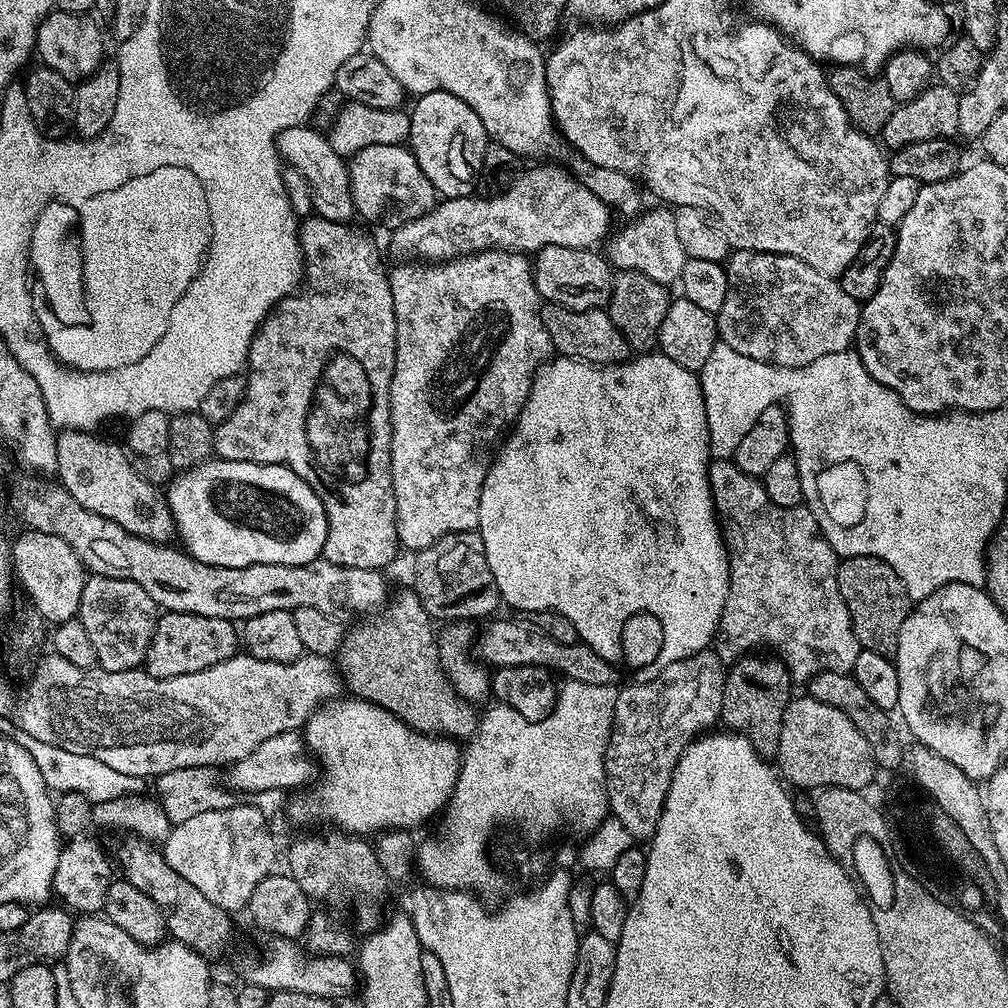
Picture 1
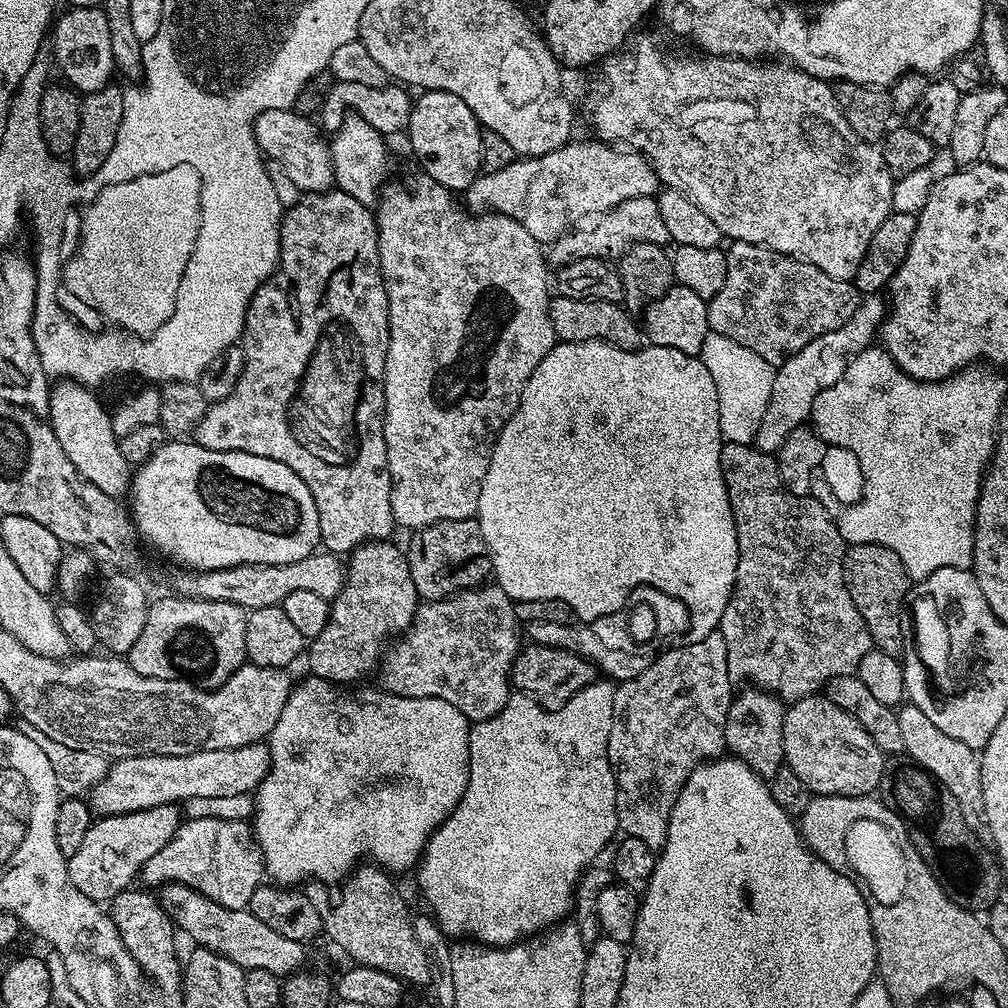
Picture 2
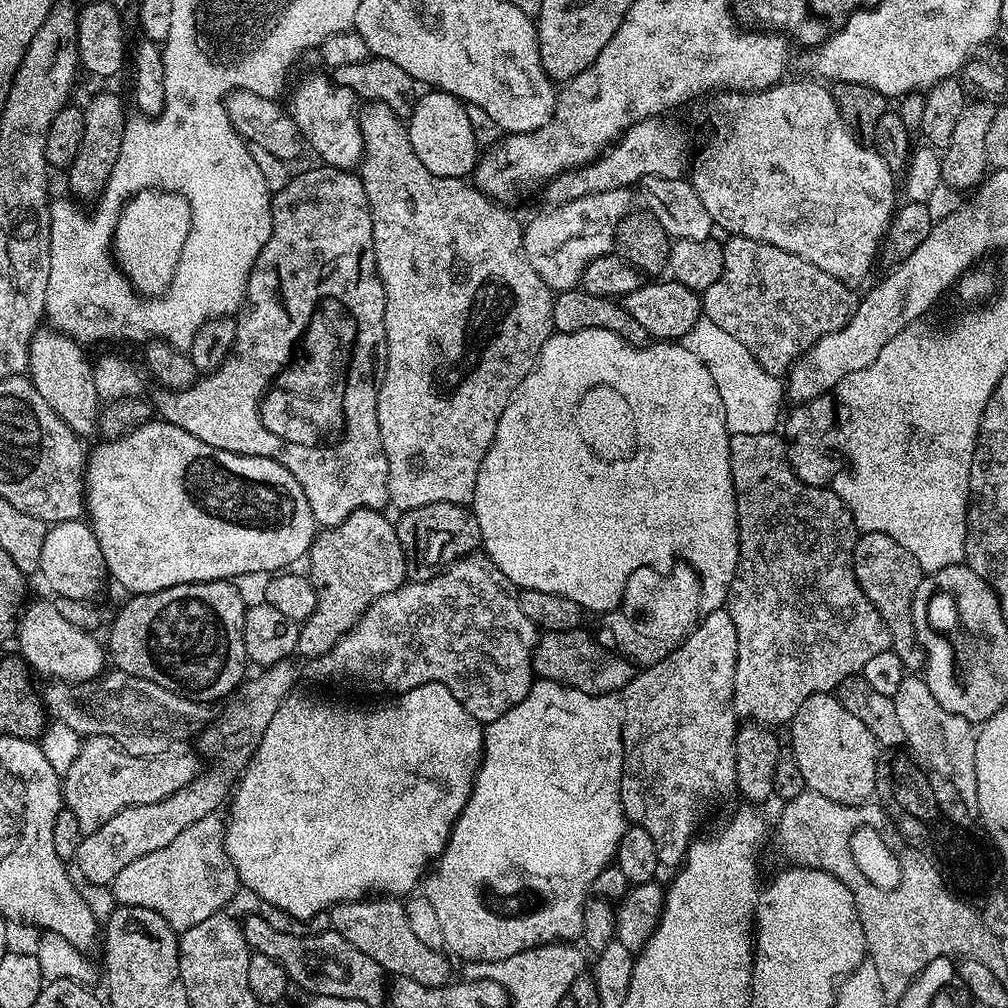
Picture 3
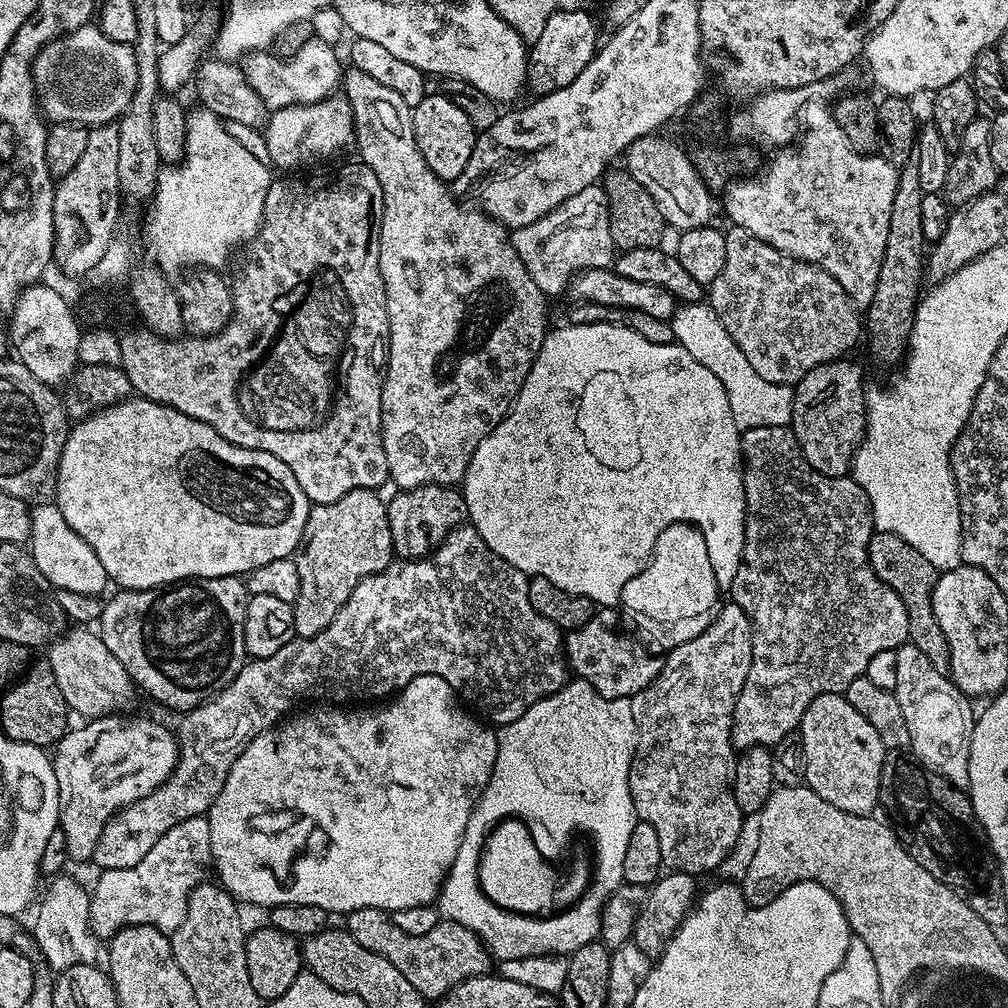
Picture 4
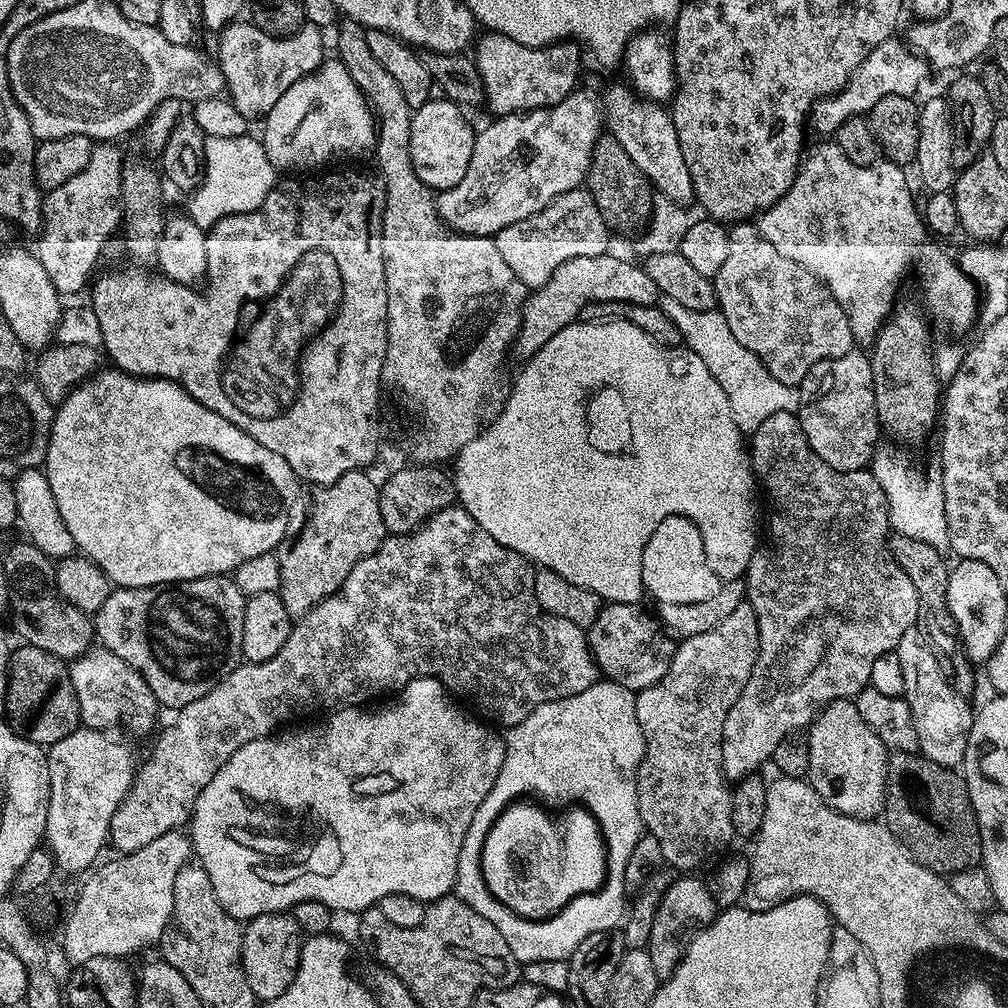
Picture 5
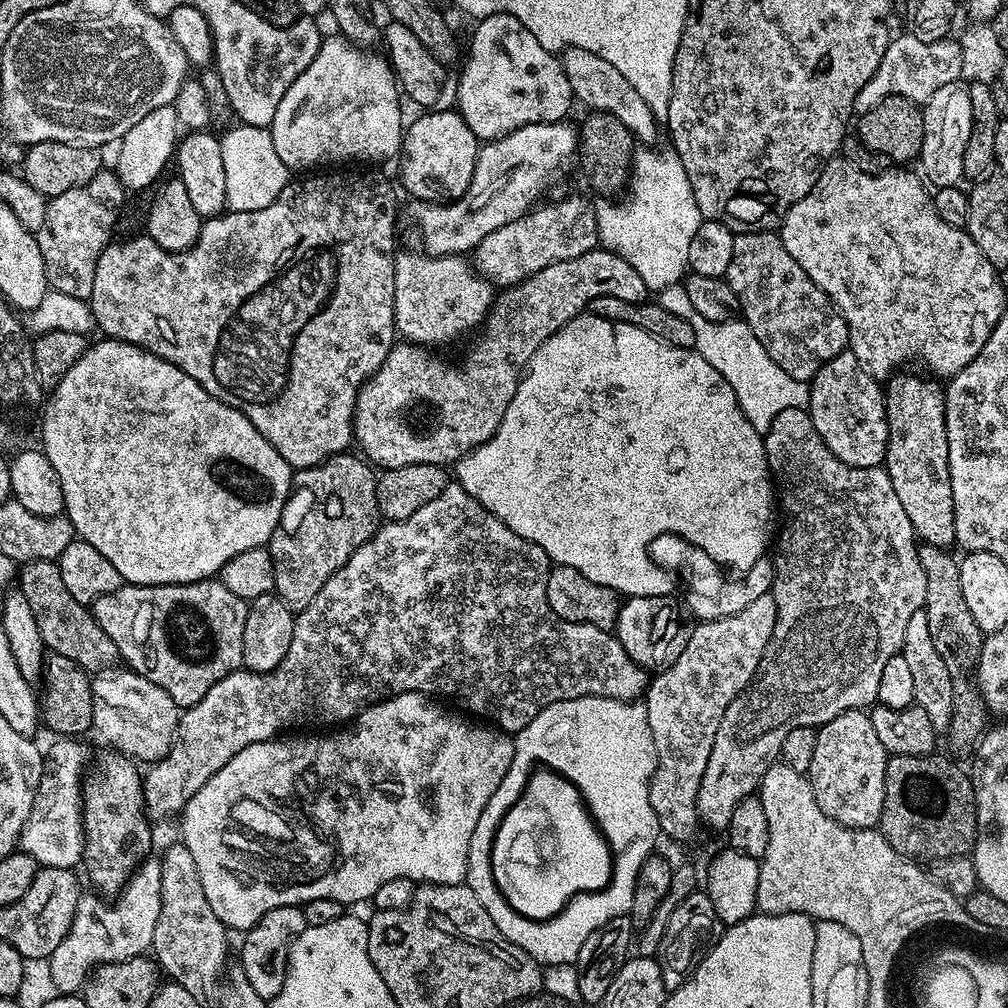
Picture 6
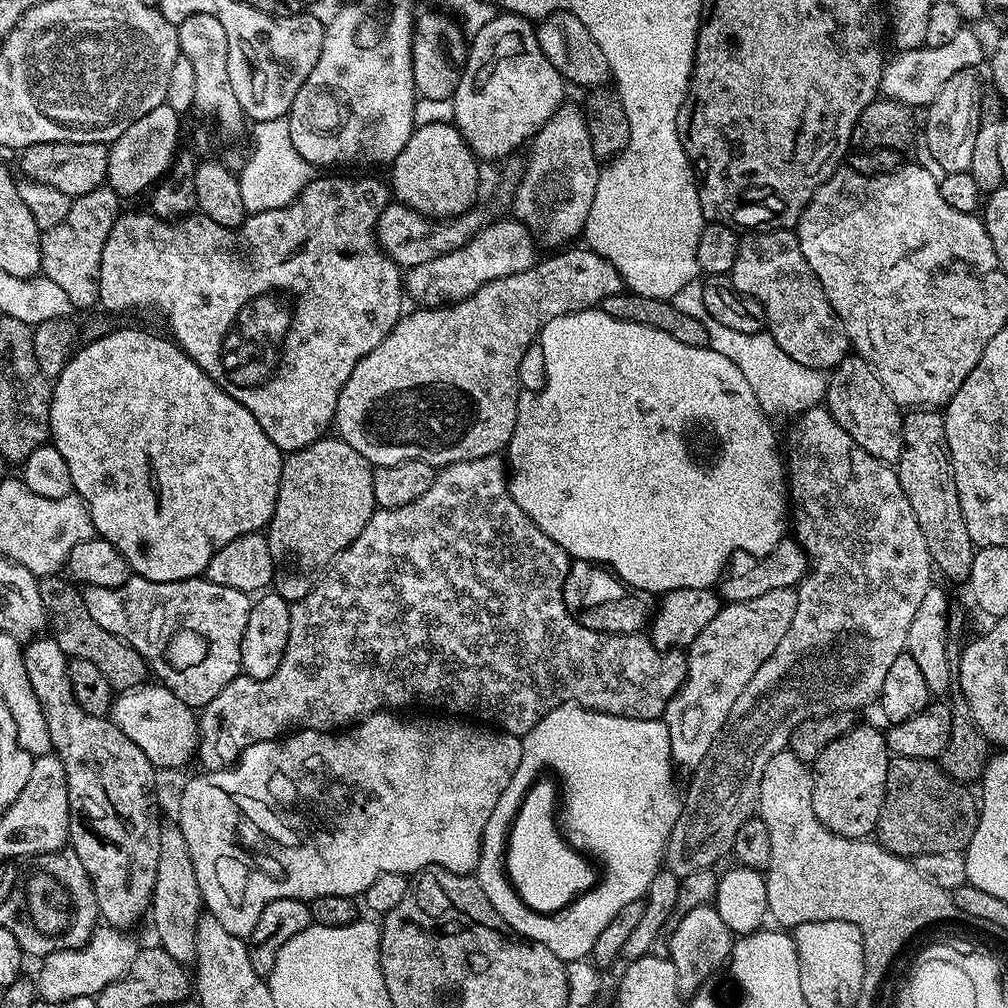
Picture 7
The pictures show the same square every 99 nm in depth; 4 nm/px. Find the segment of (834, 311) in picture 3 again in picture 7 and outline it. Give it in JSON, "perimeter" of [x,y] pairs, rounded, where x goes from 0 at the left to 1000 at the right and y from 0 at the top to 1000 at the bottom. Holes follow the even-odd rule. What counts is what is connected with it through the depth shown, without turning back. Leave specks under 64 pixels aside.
{"perimeter":[[[768,226],[764,230],[747,230],[743,229],[741,232],[734,234],[734,243],[732,244],[732,256],[728,256],[728,264],[724,271],[724,277],[726,283],[729,284],[737,294],[743,294],[748,296],[756,304],[758,309],[758,320],[760,322],[760,328],[767,333],[768,338],[772,339],[772,343],[776,345],[784,353],[788,355],[789,359],[794,359],[796,363],[814,365],[818,367],[824,367],[829,362],[834,361],[837,358],[837,354],[842,352],[843,338],[841,335],[841,329],[837,326],[837,321],[831,315],[829,309],[823,304],[823,300],[819,296],[819,292],[815,288],[815,280],[812,280],[812,276],[808,272],[808,268],[804,268],[804,260],[800,260],[800,256],[796,252],[796,244],[792,240],[789,229],[780,226]]]}

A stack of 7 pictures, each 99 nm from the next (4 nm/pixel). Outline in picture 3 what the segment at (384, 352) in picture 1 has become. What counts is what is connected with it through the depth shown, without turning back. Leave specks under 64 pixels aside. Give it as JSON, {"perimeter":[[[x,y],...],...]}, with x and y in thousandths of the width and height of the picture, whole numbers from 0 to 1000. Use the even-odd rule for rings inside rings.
{"perimeter":[[[306,167],[289,176],[280,188],[270,194],[270,227],[264,244],[256,252],[246,277],[246,287],[242,293],[242,301],[233,314],[234,338],[229,348],[221,357],[221,361],[199,372],[193,380],[178,388],[159,387],[155,393],[155,405],[158,416],[192,431],[192,435],[200,435],[204,442],[212,442],[216,446],[224,446],[241,452],[259,452],[276,458],[300,482],[300,490],[304,490],[304,498],[308,498],[308,506],[312,510],[314,521],[329,524],[338,520],[351,506],[356,504],[380,505],[385,495],[385,459],[383,446],[379,442],[379,431],[375,427],[375,407],[373,406],[373,387],[375,384],[375,366],[383,355],[383,327],[381,326],[381,309],[383,296],[377,273],[373,267],[371,256],[371,224],[367,212],[367,200],[363,196],[363,188],[359,185],[356,174],[344,167]]]}

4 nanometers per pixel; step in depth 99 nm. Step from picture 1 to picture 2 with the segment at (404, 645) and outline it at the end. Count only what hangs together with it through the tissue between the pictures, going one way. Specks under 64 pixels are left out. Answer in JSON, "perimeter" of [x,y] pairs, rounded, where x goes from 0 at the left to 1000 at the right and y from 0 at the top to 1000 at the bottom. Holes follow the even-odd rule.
{"perimeter":[[[362,538],[344,553],[343,578],[333,590],[333,594],[328,596],[327,617],[319,625],[319,629],[312,632],[304,643],[305,666],[309,670],[318,671],[320,675],[327,675],[334,681],[352,680],[349,679],[352,675],[359,674],[368,663],[370,666],[372,657],[378,650],[377,638],[388,627],[398,628],[408,620],[415,602],[411,573],[407,573],[404,551],[385,539],[389,538]]]}

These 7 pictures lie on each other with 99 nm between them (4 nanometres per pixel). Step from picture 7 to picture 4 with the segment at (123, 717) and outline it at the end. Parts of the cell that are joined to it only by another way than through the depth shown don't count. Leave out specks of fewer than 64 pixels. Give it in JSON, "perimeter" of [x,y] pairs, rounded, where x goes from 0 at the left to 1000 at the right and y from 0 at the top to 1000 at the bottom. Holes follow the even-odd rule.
{"perimeter":[[[83,621],[72,622],[72,627],[64,626],[63,630],[52,636],[46,643],[46,654],[54,669],[54,677],[58,677],[58,685],[63,697],[79,712],[94,712],[118,707],[131,694],[133,680],[129,669],[105,645],[105,637],[94,626]]]}

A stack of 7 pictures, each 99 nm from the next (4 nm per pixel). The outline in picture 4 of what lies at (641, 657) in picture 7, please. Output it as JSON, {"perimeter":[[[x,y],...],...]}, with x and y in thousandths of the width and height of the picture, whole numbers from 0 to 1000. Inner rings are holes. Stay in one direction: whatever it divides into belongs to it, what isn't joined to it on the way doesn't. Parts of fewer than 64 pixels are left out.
{"perimeter":[[[464,518],[451,524],[432,548],[415,556],[390,555],[375,569],[359,573],[359,577],[351,581],[351,589],[347,589],[343,601],[331,609],[331,617],[327,617],[323,625],[303,635],[291,633],[276,645],[276,649],[268,649],[268,653],[247,654],[219,687],[182,707],[180,714],[183,715],[177,725],[177,749],[169,772],[157,780],[157,784],[125,799],[105,815],[91,848],[96,862],[121,863],[125,859],[137,859],[165,823],[177,819],[177,815],[203,809],[212,792],[216,792],[242,741],[256,732],[256,728],[283,713],[297,694],[312,693],[313,687],[321,696],[357,696],[360,690],[396,688],[411,673],[431,669],[442,673],[453,691],[485,719],[499,720],[513,714],[522,703],[530,700],[530,696],[550,688],[565,674],[560,649],[561,632],[555,621],[534,609],[526,599],[524,576],[525,572],[518,565],[494,554]]]}

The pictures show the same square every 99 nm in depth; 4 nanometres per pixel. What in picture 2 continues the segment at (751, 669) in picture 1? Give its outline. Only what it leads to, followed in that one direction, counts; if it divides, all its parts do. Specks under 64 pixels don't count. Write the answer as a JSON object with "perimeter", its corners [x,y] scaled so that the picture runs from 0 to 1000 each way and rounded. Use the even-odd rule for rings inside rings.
{"perimeter":[[[749,681],[739,682],[739,687],[731,686],[729,688],[726,699],[720,712],[718,721],[718,737],[721,745],[729,753],[735,754],[748,768],[752,768],[754,773],[762,776],[766,770],[772,768],[774,761],[779,759],[778,756],[778,707],[779,699],[773,690],[767,690],[765,687],[757,687]]]}

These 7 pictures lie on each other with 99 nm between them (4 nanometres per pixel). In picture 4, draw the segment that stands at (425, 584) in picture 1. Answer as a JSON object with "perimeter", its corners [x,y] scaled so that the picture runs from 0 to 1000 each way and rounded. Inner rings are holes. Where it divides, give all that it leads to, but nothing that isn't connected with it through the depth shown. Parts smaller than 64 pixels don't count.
{"perimeter":[[[424,480],[403,484],[384,497],[385,517],[389,531],[390,549],[398,556],[415,556],[433,547],[433,544],[451,524],[464,516],[464,503],[459,487],[442,480]]]}

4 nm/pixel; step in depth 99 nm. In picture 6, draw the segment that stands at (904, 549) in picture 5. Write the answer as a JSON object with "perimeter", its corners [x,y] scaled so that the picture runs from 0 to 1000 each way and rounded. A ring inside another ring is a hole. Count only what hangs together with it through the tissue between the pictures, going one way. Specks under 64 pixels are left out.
{"perimeter":[[[914,539],[909,549],[911,558],[915,558],[915,565],[919,565],[919,593],[915,606],[923,617],[923,633],[927,633],[931,649],[935,649],[935,657],[938,657],[938,665],[942,665],[942,677],[946,681],[946,704],[942,720],[938,724],[941,742],[939,745],[949,746],[944,747],[949,751],[956,750],[959,746],[961,749],[967,747],[968,739],[982,718],[982,707],[976,700],[976,693],[966,674],[977,628],[973,627],[970,619],[966,617],[966,611],[958,602],[958,593],[954,593],[949,553],[944,553],[944,548],[939,544],[919,539]]]}

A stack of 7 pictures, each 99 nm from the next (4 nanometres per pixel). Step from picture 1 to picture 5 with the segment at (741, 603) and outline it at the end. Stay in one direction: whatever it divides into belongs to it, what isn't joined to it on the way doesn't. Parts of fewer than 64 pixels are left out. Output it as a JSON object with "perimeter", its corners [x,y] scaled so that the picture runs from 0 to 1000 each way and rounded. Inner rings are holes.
{"perimeter":[[[772,410],[768,411],[766,415],[761,415],[756,423],[752,424],[750,429],[745,430],[744,433],[744,451],[746,454],[746,468],[750,472],[753,483],[762,491],[762,504],[766,509],[762,512],[762,525],[757,525],[756,539],[751,543],[750,548],[744,554],[742,559],[742,566],[736,572],[736,578],[740,584],[740,598],[750,606],[752,613],[752,653],[748,657],[748,665],[744,669],[744,677],[740,677],[740,681],[736,681],[736,688],[732,688],[732,696],[728,696],[728,700],[724,700],[724,708],[720,708],[720,716],[716,720],[716,764],[719,771],[723,775],[729,776],[737,772],[737,770],[744,770],[755,765],[754,758],[762,758],[766,753],[766,749],[770,745],[772,738],[783,733],[784,728],[793,727],[795,724],[801,723],[806,715],[815,703],[823,696],[828,694],[839,694],[847,692],[856,683],[863,680],[863,664],[867,661],[872,651],[880,647],[887,647],[891,641],[891,637],[895,633],[895,629],[899,629],[899,625],[903,625],[909,619],[911,613],[911,587],[907,585],[907,577],[903,577],[903,573],[899,573],[899,569],[892,562],[885,557],[885,552],[881,549],[881,533],[883,531],[883,521],[881,518],[881,499],[879,498],[879,490],[875,486],[875,482],[871,482],[871,478],[865,472],[864,467],[854,466],[852,468],[832,468],[823,462],[819,462],[819,458],[815,458],[815,454],[812,454],[812,450],[808,450],[808,446],[802,441],[800,431],[794,422],[794,415],[791,410]]]}

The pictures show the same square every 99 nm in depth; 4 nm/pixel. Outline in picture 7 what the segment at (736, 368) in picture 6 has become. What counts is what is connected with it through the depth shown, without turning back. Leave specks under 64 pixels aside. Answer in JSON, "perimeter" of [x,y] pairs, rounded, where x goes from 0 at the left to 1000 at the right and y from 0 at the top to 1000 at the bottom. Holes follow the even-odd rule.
{"perimeter":[[[692,276],[681,281],[673,288],[673,292],[667,295],[667,302],[677,311],[697,319],[703,344],[710,350],[719,352],[735,367],[759,410],[763,413],[784,409],[793,411],[800,406],[813,404],[820,396],[822,370],[818,366],[800,364],[794,359],[789,359],[760,327],[738,331],[716,322],[716,319],[709,319],[703,314],[703,310],[696,301],[696,282],[697,279]]]}

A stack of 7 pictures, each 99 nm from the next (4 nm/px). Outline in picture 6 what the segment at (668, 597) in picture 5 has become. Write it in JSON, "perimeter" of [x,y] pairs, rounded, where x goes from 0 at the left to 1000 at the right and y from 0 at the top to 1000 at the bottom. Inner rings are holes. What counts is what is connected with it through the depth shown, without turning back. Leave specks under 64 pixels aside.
{"perimeter":[[[667,528],[651,531],[643,543],[643,548],[651,560],[666,567],[674,567],[681,577],[681,599],[694,617],[710,616],[735,606],[749,594],[761,590],[766,583],[769,561],[765,555],[758,553],[741,567],[732,572],[717,573],[715,561],[712,561],[695,543],[681,538],[675,531]],[[674,566],[674,567],[673,567]],[[732,575],[732,576],[731,576]]]}

